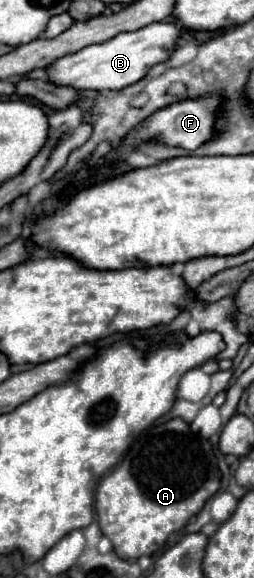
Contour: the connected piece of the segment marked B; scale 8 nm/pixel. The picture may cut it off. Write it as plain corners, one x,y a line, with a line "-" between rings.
155,22
133,32
121,32
101,44
85,46
65,58
57,58
57,62
45,68
47,80
55,86
71,86
75,90
121,90
141,80
153,64
165,62
175,50
177,38
179,28
171,22

